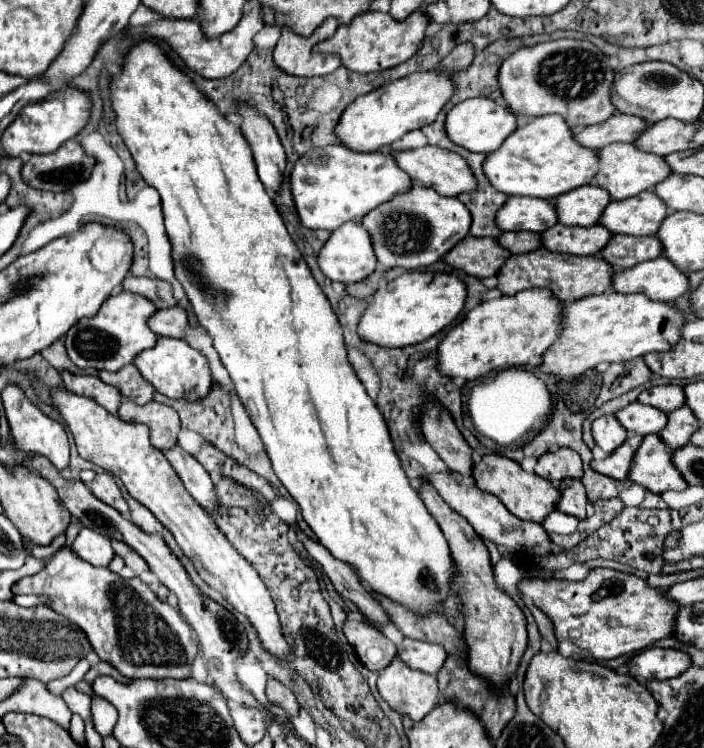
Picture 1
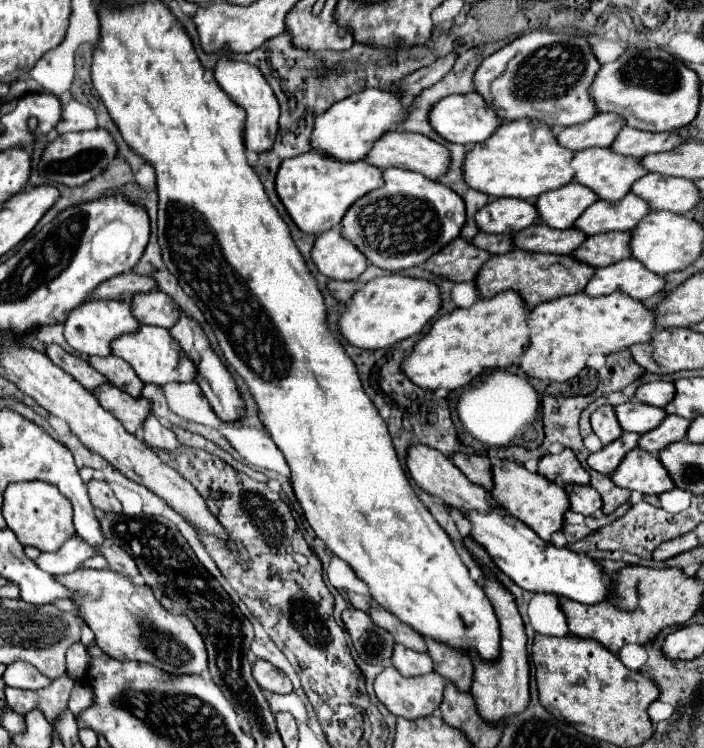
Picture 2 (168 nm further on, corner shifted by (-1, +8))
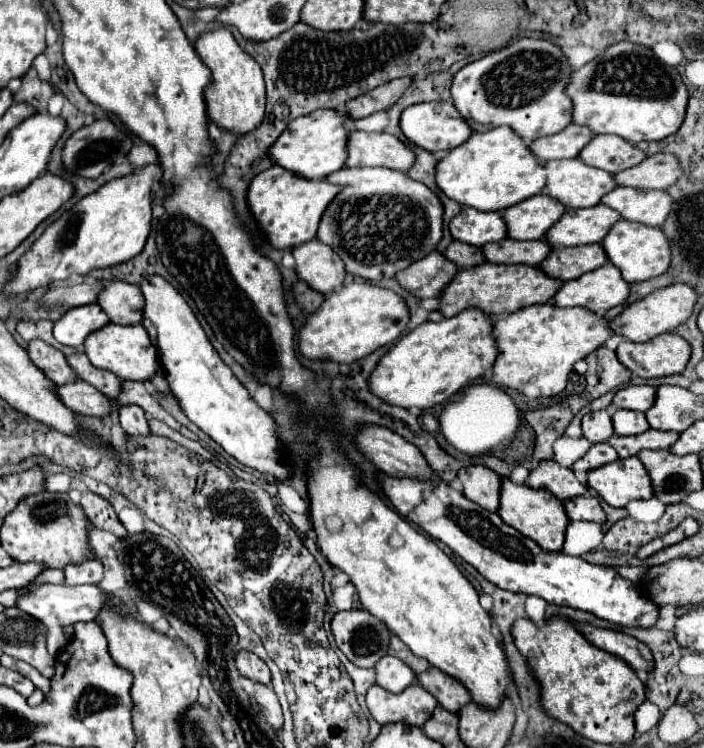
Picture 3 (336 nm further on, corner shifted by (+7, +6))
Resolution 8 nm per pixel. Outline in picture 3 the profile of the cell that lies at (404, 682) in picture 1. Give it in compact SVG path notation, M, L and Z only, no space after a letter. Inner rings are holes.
M412 684L400 694L390 694L380 686L372 686L366 694L366 704L374 720L382 726L390 722L406 722L422 728L438 702L420 684Z

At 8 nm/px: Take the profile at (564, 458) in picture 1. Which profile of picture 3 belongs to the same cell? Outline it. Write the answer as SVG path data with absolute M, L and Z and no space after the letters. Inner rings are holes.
M554 460L540 462L530 472L530 476L526 480L526 486L536 488L536 490L538 488L548 490L560 500L582 496L588 490L584 484L580 484L580 480L574 476L574 472L570 468L564 468L564 466L556 464Z

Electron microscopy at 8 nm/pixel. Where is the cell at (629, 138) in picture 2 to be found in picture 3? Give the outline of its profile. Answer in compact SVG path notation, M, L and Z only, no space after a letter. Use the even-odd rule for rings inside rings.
M594 136L578 154L582 162L588 166L606 170L610 174L618 174L630 166L636 166L644 160L644 154L630 146L630 142L622 142L622 138L614 136Z

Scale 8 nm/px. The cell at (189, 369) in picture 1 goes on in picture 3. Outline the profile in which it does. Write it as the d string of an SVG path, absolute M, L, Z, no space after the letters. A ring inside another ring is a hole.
M106 324L100 330L94 330L86 342L84 342L84 354L88 356L88 360L102 370L110 370L114 372L120 380L150 380L158 368L158 352L154 350L154 344L150 342L146 330L142 330L142 324L136 326L120 326L120 324Z

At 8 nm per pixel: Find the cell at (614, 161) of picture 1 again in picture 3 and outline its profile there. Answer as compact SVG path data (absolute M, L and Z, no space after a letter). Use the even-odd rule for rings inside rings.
M578 158L562 162L544 162L544 194L568 208L596 206L604 194L614 190L612 174L594 170Z

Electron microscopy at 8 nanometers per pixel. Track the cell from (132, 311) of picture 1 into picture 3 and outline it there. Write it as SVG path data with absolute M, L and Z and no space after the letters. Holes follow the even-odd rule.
M84 304L68 310L60 320L54 322L54 338L72 348L80 348L86 336L106 326L110 318L98 304Z

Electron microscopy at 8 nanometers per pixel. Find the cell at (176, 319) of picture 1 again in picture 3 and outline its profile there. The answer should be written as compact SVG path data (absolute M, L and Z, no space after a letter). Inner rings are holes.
M104 280L98 294L98 306L114 324L140 324L142 292L138 286L122 280Z

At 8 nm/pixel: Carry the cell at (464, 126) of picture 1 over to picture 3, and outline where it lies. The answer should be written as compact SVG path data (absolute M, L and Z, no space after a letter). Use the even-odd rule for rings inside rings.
M422 102L406 108L400 116L400 128L414 146L424 148L432 154L444 154L454 146L466 142L466 138L472 134L470 126L462 122L462 116L458 114L458 110L454 110L450 102Z

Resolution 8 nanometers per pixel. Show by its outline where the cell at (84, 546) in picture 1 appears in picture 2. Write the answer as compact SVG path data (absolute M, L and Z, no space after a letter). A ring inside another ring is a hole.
M74 534L70 540L66 540L62 544L60 550L56 552L46 552L40 554L34 562L46 570L52 576L60 576L60 574L68 574L74 572L80 564L84 564L88 558L92 558L96 552L96 548L92 544L88 544L86 540L82 540L78 534Z

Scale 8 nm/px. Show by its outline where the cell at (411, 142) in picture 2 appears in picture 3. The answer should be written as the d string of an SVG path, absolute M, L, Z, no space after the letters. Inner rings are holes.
M360 132L348 134L346 166L384 166L390 170L406 172L414 164L414 152L398 138L386 132Z

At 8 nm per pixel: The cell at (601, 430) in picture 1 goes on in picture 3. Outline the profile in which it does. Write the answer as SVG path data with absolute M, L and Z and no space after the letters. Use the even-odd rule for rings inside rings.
M598 410L598 412L586 414L582 418L582 432L584 432L584 438L590 444L606 442L614 434L610 412L608 410Z

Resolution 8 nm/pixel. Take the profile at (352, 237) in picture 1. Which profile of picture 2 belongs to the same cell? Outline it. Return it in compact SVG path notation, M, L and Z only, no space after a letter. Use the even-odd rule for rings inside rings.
M338 228L318 236L312 248L312 260L320 274L334 280L356 280L368 266L368 260L358 248L342 236Z

